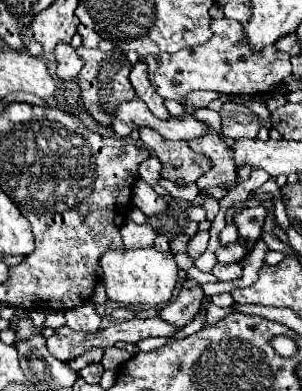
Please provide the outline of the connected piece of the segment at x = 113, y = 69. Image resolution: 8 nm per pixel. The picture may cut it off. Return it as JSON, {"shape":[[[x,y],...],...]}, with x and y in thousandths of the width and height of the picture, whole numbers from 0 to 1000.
{"shape":[[[258,120],[258,141],[278,151],[278,171],[272,182],[258,187],[258,202],[265,202],[265,248],[272,248],[272,263],[278,274],[291,279],[291,289],[344,325],[351,320],[351,304],[364,304],[371,284],[404,263],[404,258],[430,258],[444,253],[444,223],[430,223],[430,207],[424,207],[424,187],[437,176],[437,166],[417,156],[411,136],[397,125],[377,125],[377,130],[331,130],[331,125],[285,125],[285,120]]]}

